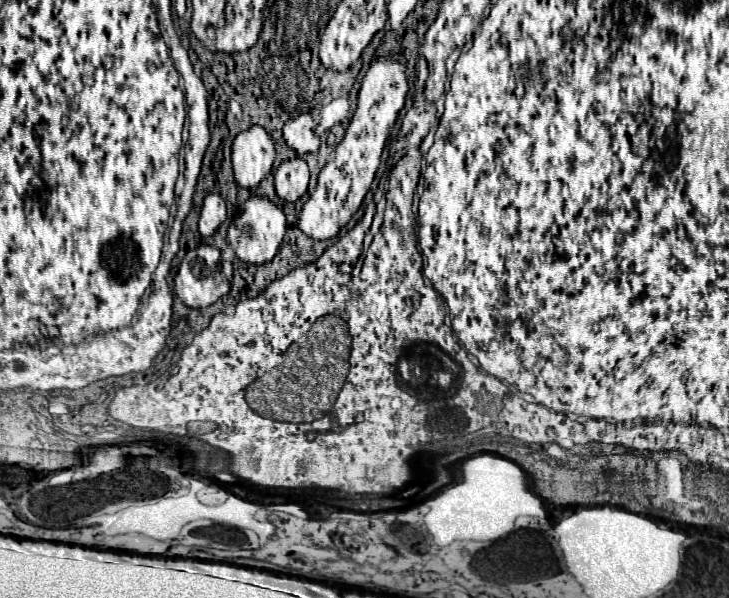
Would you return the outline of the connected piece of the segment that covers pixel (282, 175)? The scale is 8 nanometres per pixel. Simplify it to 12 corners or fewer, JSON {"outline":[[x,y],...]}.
{"outline":[[301,158],[275,170],[281,200],[297,202],[309,184],[309,168]]}

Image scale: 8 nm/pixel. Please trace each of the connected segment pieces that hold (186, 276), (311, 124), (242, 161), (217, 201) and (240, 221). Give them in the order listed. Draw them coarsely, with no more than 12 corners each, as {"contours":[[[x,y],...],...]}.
{"contours":[[[203,244],[185,254],[175,294],[207,308],[229,294],[233,264]],[[309,112],[283,126],[283,138],[297,154],[321,144]],[[251,126],[233,140],[237,184],[253,190],[275,160],[265,128]],[[207,194],[199,218],[201,236],[213,236],[227,218],[225,200]],[[251,196],[227,242],[245,264],[267,264],[287,234],[285,214]]]}

